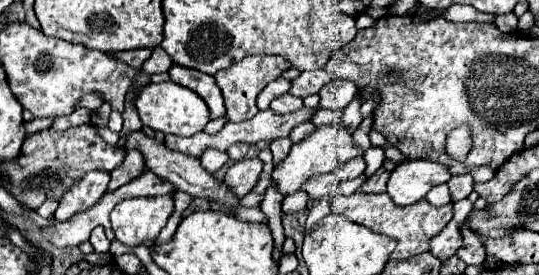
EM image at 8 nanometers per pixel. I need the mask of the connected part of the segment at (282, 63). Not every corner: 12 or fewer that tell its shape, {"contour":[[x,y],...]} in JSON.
{"contour":[[250,55],[218,71],[226,119],[258,113],[256,99],[290,67],[278,55]]}

